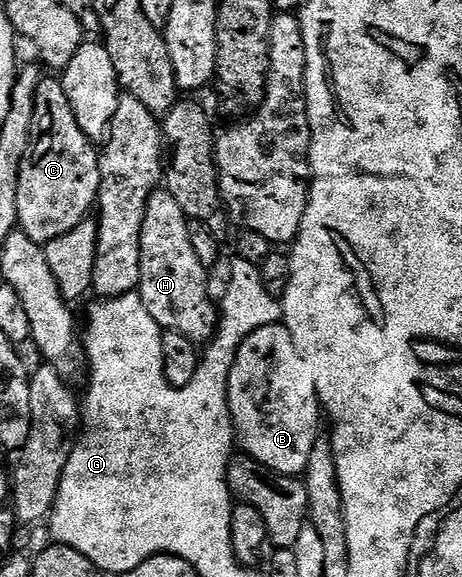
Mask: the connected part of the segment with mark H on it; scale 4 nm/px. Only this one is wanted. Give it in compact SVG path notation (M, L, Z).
M158 190L150 198L146 206L146 218L142 222L142 238L140 239L142 258L140 259L140 287L138 289L142 302L146 302L146 310L150 310L150 318L160 324L161 329L186 334L198 346L204 346L215 336L218 327L218 304L208 297L209 269L198 262L198 254L194 254L194 246L190 242L190 217L178 206L174 194L167 190Z

